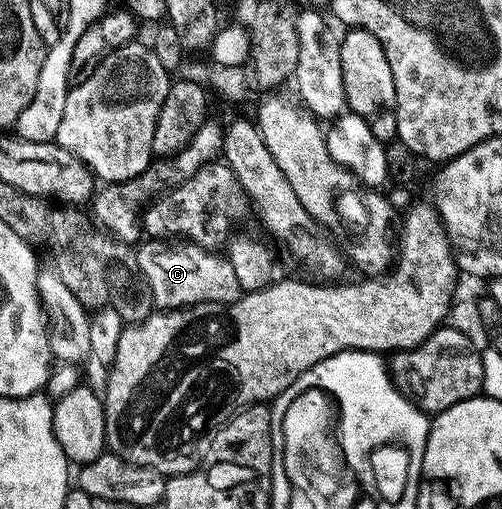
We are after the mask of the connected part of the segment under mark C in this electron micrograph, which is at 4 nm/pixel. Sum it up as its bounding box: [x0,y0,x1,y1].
[135,240,243,310]

